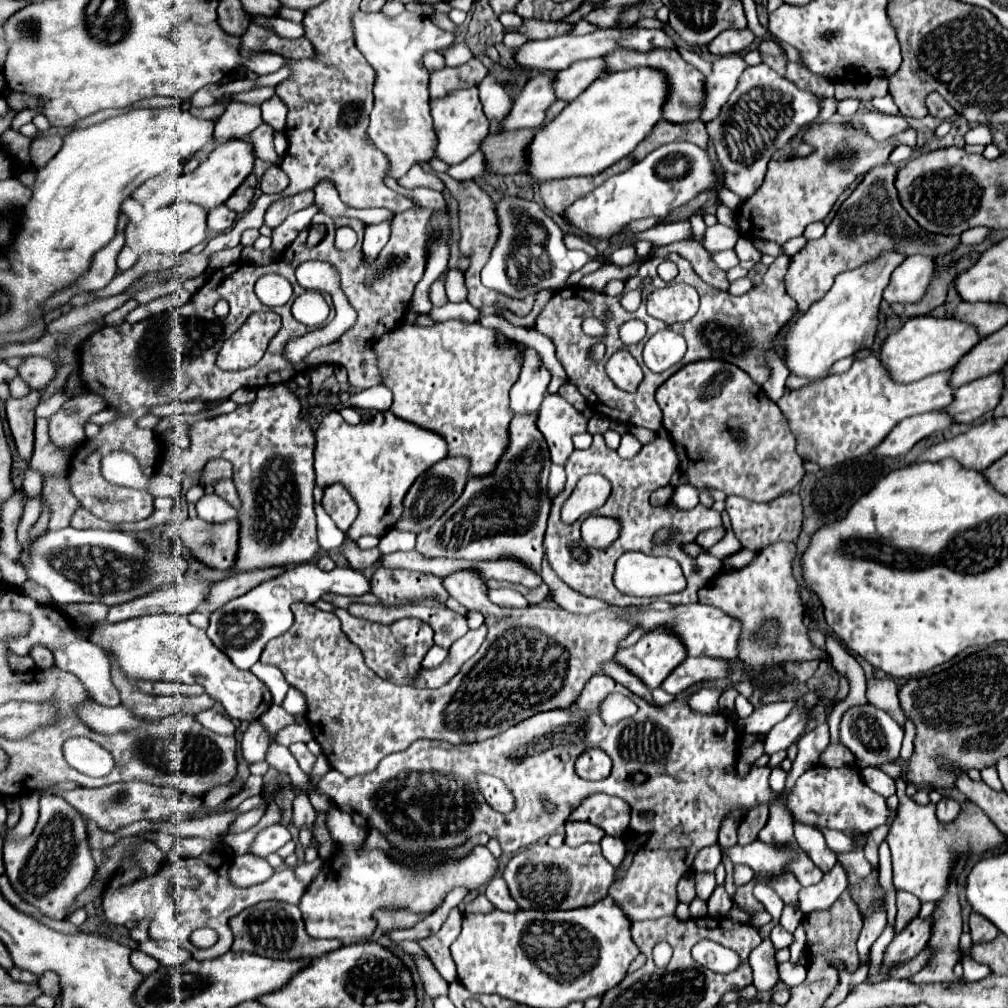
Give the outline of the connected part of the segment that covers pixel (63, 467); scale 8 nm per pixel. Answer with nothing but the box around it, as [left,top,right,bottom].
[29,418,69,478]

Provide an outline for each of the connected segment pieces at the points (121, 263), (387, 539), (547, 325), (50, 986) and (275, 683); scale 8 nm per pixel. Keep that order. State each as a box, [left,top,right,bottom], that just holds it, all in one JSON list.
[[117,248,137,272],[379,530,415,554],[535,286,673,432],[37,971,59,996],[253,664,289,706]]

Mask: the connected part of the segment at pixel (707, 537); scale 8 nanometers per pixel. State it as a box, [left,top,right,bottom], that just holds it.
[695,528,725,550]

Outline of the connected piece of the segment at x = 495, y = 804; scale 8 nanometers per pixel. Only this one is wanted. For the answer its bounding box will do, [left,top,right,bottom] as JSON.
[479,776,513,812]

